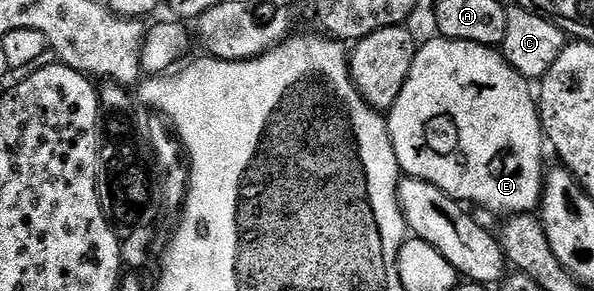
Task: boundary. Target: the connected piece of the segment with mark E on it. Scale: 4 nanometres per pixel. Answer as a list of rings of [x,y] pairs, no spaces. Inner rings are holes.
[[[433,36],[430,42],[422,41],[417,48],[417,55],[411,64],[411,72],[403,84],[403,92],[395,100],[393,107],[387,112],[389,124],[389,139],[393,145],[393,157],[396,165],[401,165],[401,174],[410,178],[418,178],[427,184],[435,184],[448,198],[454,198],[457,202],[468,204],[470,207],[482,206],[493,214],[510,216],[514,214],[527,214],[536,211],[540,207],[543,197],[543,187],[547,166],[541,163],[541,142],[543,146],[543,131],[541,129],[541,115],[539,102],[535,97],[535,90],[531,87],[530,79],[524,78],[515,67],[506,60],[500,49],[491,46],[480,46],[474,42],[463,40],[451,40]]]

